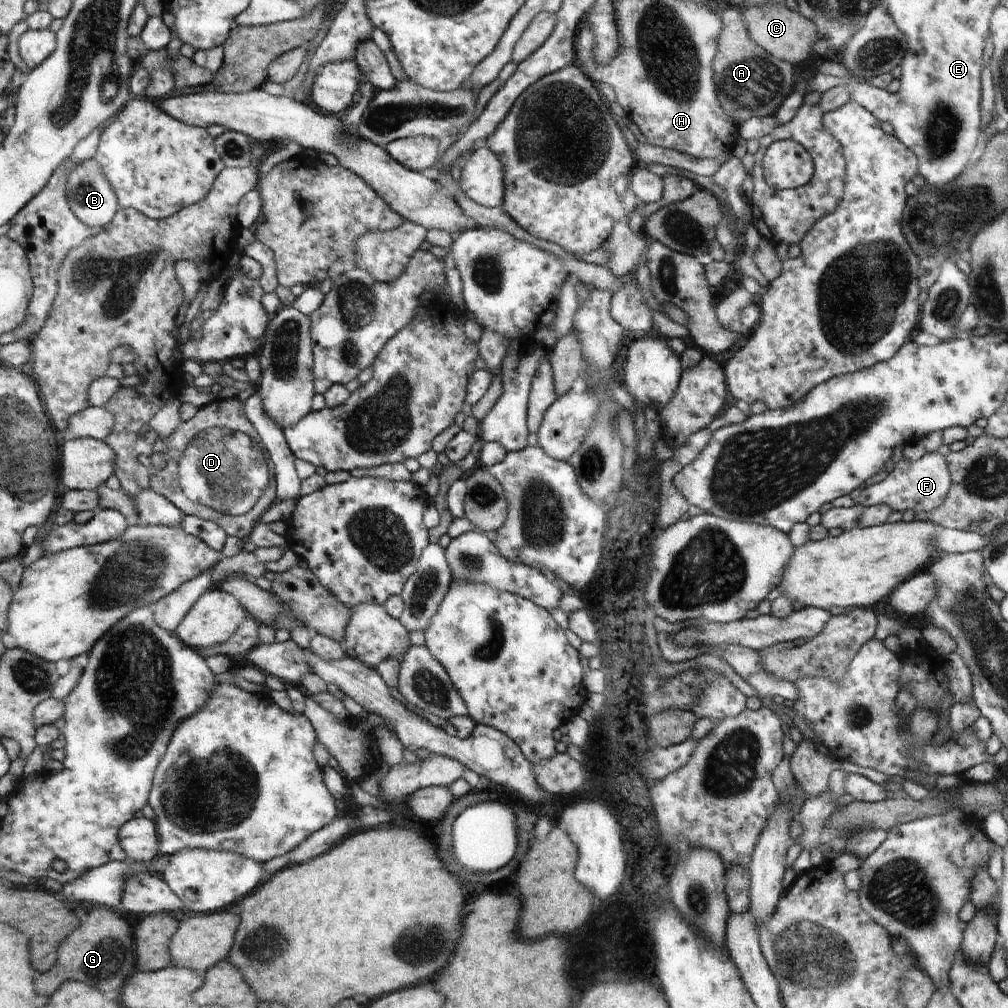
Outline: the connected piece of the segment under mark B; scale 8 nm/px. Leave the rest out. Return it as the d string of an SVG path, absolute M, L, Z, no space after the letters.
M95 157L84 162L76 162L76 168L72 168L72 171L69 180L69 200L74 213L90 227L104 229L112 224L122 206L117 191L106 176L105 167Z

